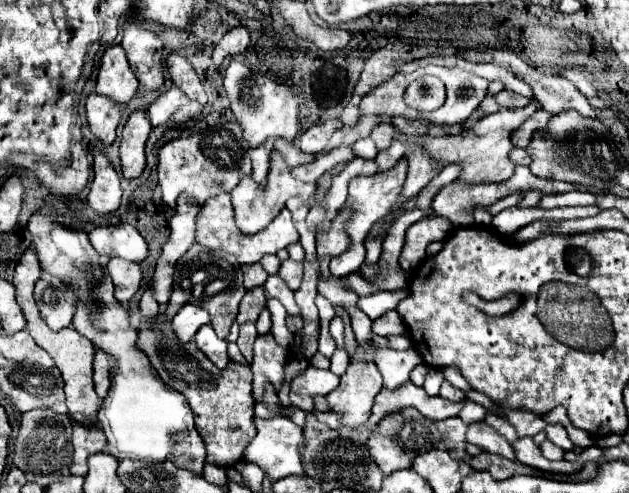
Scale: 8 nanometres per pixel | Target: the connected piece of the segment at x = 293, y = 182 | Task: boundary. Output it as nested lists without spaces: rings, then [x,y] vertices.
[[[270,150],[270,170],[266,176],[266,184],[260,186],[254,182],[252,176],[244,176],[244,180],[240,180],[240,184],[230,192],[232,196],[232,206],[236,212],[236,226],[244,232],[244,234],[254,234],[264,230],[284,208],[286,200],[290,196],[310,196],[316,190],[316,184],[308,184],[308,182],[300,182],[290,174],[290,168],[286,166],[286,162],[276,150]]]

